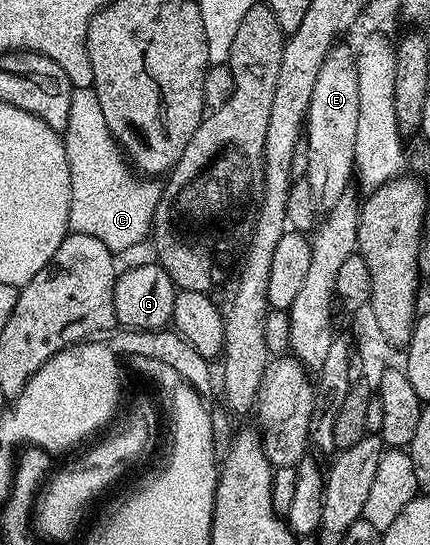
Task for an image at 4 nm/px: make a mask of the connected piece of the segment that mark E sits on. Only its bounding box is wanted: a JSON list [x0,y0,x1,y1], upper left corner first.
[304,43,360,211]

